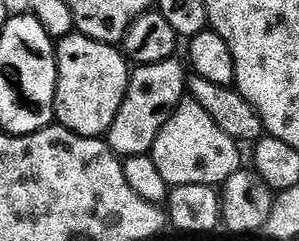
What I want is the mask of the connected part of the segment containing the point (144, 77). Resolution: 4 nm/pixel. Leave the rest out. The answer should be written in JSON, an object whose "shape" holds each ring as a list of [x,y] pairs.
{"shape":[[[173,59],[137,65],[131,70],[122,107],[118,107],[118,115],[106,134],[107,143],[117,157],[127,159],[151,154],[154,139],[158,139],[158,131],[162,131],[166,119],[170,119],[172,112],[186,97],[186,69],[178,62],[179,60]]]}

